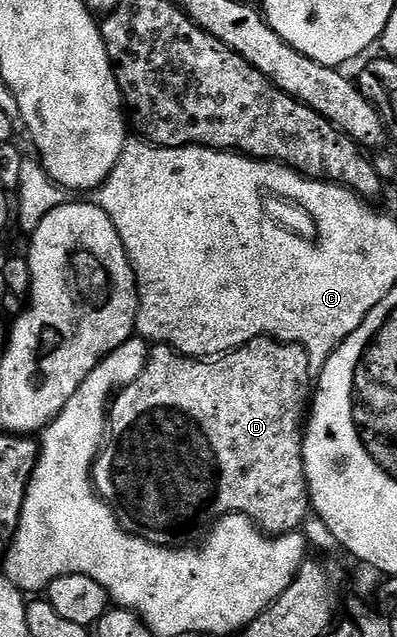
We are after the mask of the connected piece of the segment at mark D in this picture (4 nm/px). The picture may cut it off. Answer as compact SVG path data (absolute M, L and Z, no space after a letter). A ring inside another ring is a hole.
M263 337L254 339L251 343L245 343L235 351L228 351L225 355L211 358L209 361L180 355L173 347L151 346L144 373L140 373L140 377L136 377L132 385L121 388L113 396L108 412L108 434L98 458L94 460L94 489L105 503L116 504L114 516L118 518L125 531L161 547L189 548L203 538L211 521L220 520L226 515L247 515L271 537L297 532L312 511L306 485L306 466L302 456L304 424L307 422L308 408L311 403L310 358L299 343L280 343L276 339Z

